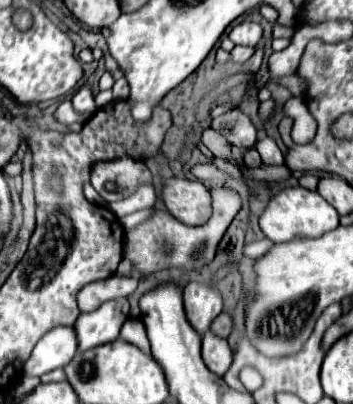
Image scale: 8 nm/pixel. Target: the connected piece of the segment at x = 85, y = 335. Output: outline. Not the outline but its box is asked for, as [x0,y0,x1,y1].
[74,299,128,351]

